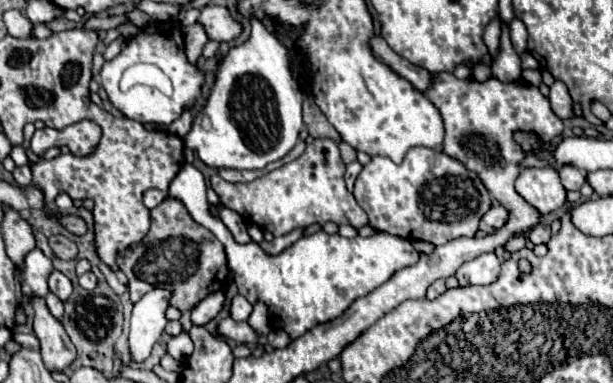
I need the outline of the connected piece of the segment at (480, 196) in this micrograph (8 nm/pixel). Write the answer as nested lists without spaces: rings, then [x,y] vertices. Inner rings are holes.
[[[429,147],[409,149],[401,165],[395,165],[389,157],[371,157],[355,181],[353,195],[367,213],[371,227],[433,245],[443,245],[457,237],[475,237],[481,217],[491,207],[491,195],[477,173]]]

